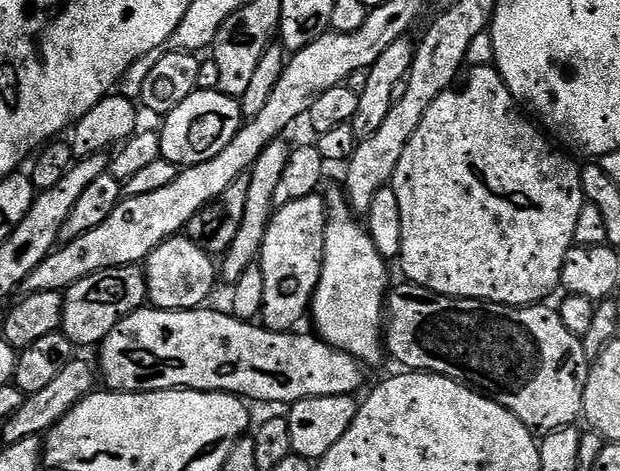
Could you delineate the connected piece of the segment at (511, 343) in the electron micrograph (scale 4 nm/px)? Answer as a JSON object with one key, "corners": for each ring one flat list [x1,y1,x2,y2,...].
{"corners":[[395,285,389,291,386,299,386,317,384,319,384,350,389,357,391,354,402,365,399,367,410,372,439,374,445,378,469,384,473,389,492,399,493,402,499,402,504,408,508,408,512,412,512,416,516,416,527,428,542,436,551,434,553,430,559,430,565,426,573,426,579,421,582,412,582,401,584,400,586,377,590,374,592,362,584,352,581,338,576,337,572,332,568,332,568,328,564,328,564,320,560,320,558,311,553,305,505,306,499,302,488,302,485,298,449,298,443,294,432,292,423,286,401,285,398,287]]}

